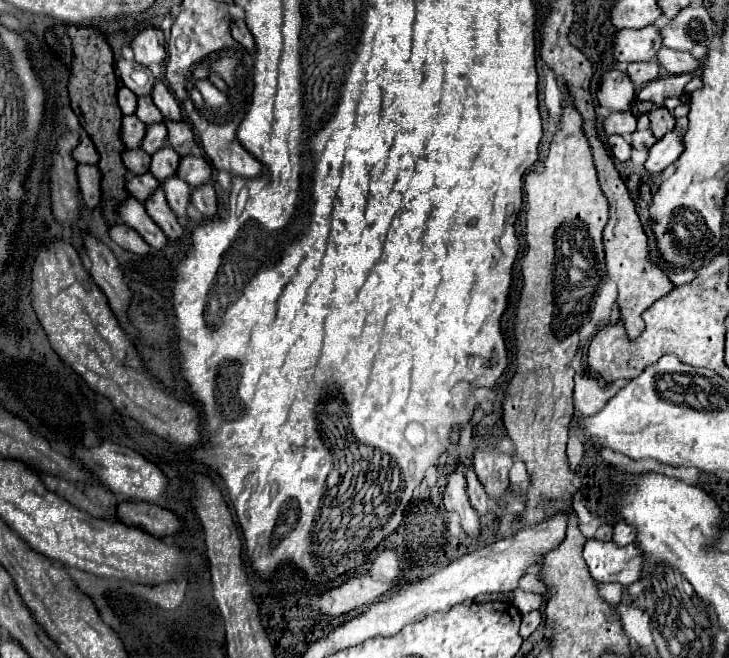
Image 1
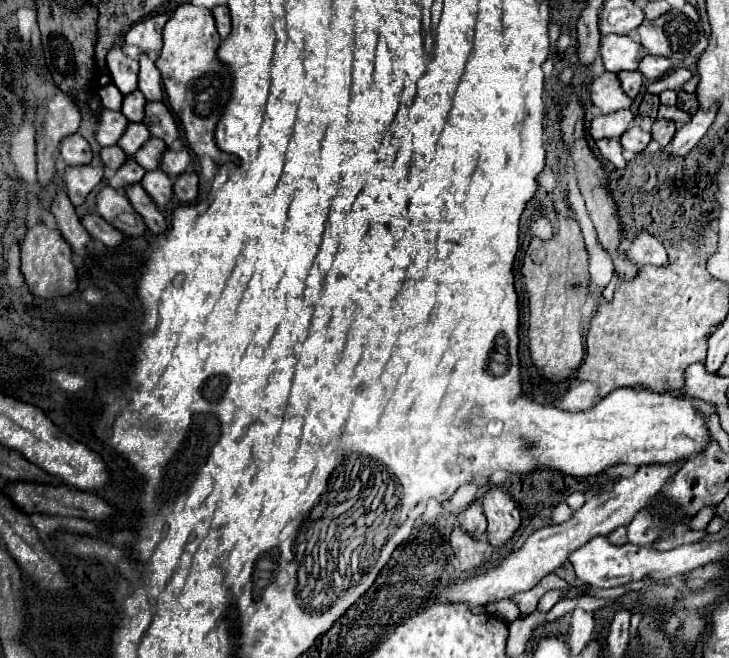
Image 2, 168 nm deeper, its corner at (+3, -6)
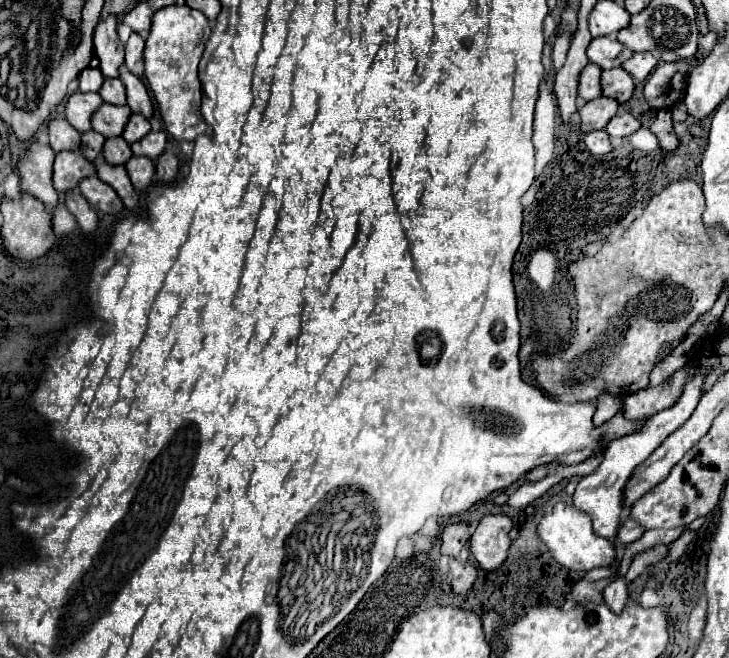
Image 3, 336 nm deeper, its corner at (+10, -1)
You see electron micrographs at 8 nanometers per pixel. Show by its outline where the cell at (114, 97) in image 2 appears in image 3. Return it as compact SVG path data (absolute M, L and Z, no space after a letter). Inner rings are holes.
M83 69L83 73L79 75L79 91L83 93L97 93L103 85L103 75L99 73L99 69Z

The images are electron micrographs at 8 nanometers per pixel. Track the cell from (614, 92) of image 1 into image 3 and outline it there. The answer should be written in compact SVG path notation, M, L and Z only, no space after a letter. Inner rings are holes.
M589 63L581 77L579 77L579 95L585 99L585 101L591 101L591 99L597 99L597 97L603 97L603 89L601 89L601 67L595 65L595 63Z

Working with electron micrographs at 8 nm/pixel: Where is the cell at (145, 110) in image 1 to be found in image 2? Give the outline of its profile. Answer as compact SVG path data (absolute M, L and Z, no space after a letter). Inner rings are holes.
M134 90L134 94L126 94L122 100L122 114L130 120L130 122L142 122L144 116L144 104L146 98L140 94L140 90Z

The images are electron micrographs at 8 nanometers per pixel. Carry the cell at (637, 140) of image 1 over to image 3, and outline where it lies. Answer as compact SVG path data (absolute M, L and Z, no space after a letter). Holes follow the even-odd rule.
M623 113L623 115L615 115L611 119L611 123L607 125L607 133L611 137L627 137L627 135L635 133L639 127L641 127L641 123L633 115Z

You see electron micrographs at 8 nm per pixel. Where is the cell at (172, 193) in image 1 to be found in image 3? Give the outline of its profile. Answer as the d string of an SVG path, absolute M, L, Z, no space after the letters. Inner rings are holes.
M131 157L131 161L127 161L127 173L129 179L133 183L133 187L137 191L145 191L147 187L153 185L155 179L155 163L149 157Z

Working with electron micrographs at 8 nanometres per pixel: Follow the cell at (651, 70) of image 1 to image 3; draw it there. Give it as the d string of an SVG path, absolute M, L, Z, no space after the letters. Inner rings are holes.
M621 67L603 71L601 85L603 85L603 95L605 97L611 97L611 99L617 99L619 103L629 101L631 95L633 95L633 79Z

